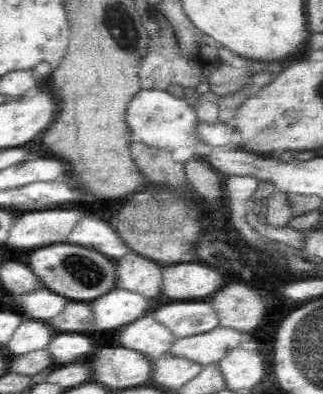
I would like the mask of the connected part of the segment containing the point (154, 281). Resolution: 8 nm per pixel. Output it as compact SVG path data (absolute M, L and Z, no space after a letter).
M131 251L122 258L114 260L114 266L116 289L136 293L144 298L154 298L160 294L162 268L165 266L156 264Z

